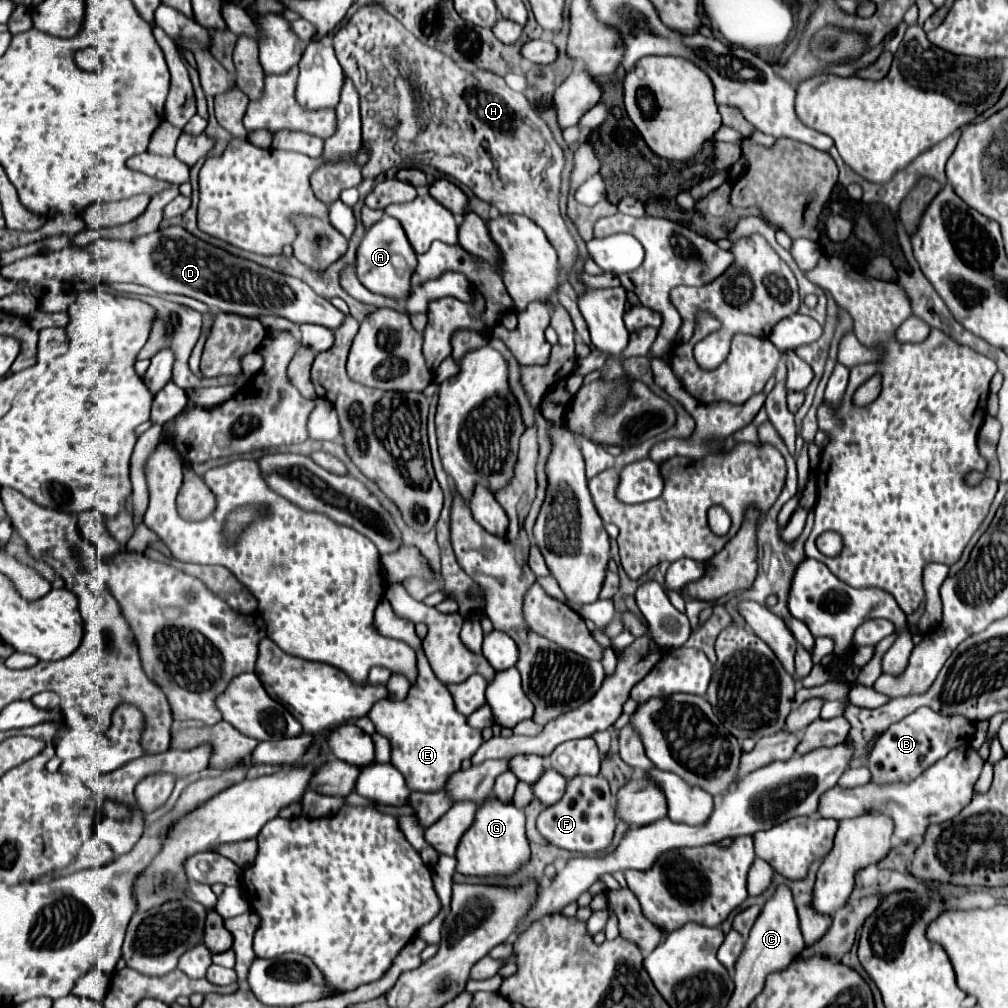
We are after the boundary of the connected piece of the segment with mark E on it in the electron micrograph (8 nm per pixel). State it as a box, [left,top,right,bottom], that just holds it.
[367,652,483,792]

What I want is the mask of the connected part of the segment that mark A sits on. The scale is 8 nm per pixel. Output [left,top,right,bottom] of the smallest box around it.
[355,214,417,300]

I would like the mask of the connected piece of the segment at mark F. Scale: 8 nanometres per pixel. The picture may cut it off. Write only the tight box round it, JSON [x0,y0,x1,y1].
[537,776,617,854]

